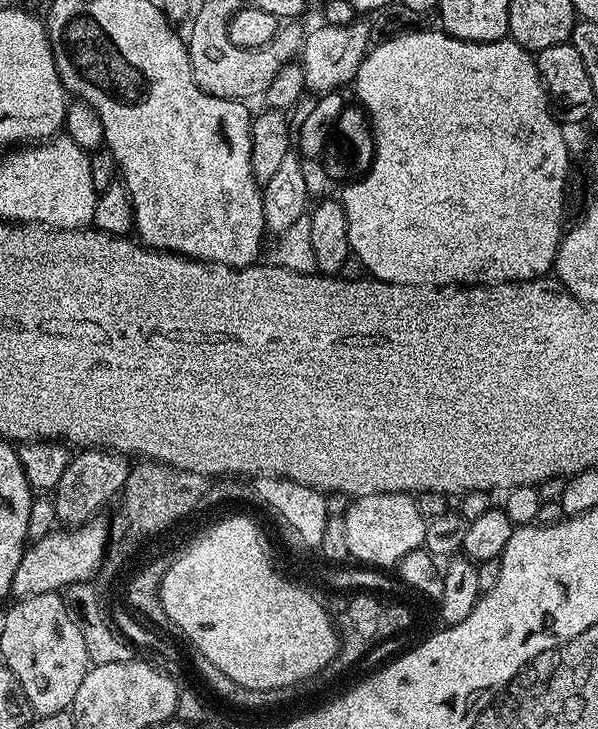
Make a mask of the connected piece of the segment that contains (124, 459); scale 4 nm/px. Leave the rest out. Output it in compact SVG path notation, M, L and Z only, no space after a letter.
M85 448L77 451L66 466L58 486L54 489L56 519L64 526L79 526L88 523L107 500L115 501L124 491L130 471L129 457L111 450Z

